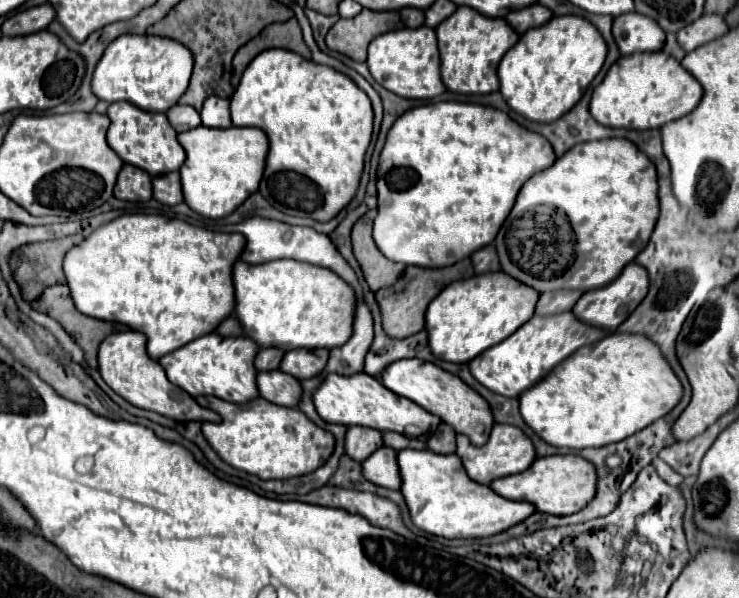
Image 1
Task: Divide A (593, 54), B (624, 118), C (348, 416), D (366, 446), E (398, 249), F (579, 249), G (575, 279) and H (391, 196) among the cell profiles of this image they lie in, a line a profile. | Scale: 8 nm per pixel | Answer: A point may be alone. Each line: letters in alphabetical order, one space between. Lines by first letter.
A
B
C
D
E H
F G

